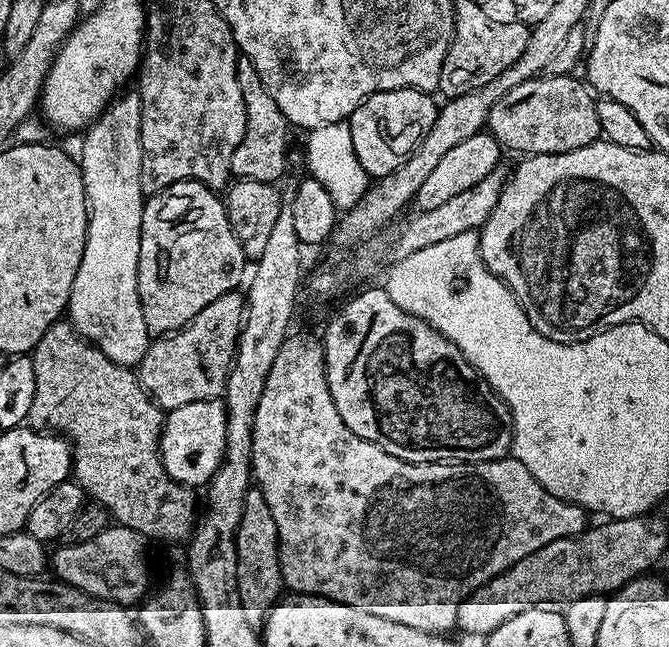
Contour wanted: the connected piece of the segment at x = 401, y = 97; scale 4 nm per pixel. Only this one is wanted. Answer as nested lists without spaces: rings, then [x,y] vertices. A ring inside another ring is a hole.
[[[395,88],[394,90],[382,90],[378,94],[370,94],[370,98],[366,98],[358,106],[358,110],[354,110],[354,114],[349,116],[347,123],[350,126],[350,138],[352,139],[352,145],[354,146],[354,154],[358,154],[358,162],[362,162],[362,170],[366,170],[366,174],[369,178],[379,178],[390,174],[394,170],[398,170],[398,166],[402,166],[405,156],[409,156],[414,149],[418,146],[418,142],[425,134],[430,130],[430,126],[434,126],[434,118],[438,111],[437,101],[432,101],[433,97],[429,93],[418,90],[417,88]]]

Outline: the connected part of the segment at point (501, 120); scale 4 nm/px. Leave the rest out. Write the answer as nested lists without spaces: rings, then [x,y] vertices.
[[[544,74],[514,86],[514,90],[502,94],[502,98],[498,98],[496,105],[490,110],[487,131],[507,151],[509,148],[512,152],[524,152],[520,154],[528,156],[562,154],[570,150],[582,150],[582,146],[590,146],[595,140],[601,139],[596,100],[589,85],[583,79],[575,80],[574,77],[572,74]]]

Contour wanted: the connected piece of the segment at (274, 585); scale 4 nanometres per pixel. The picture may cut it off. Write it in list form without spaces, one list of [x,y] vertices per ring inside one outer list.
[[[255,486],[249,487],[242,506],[242,520],[238,522],[236,531],[236,553],[238,554],[238,590],[242,598],[242,610],[246,610],[246,622],[250,622],[250,626],[260,630],[264,627],[264,620],[270,609],[281,599],[280,588],[285,587],[285,582],[284,575],[280,573],[278,526],[274,522],[274,514],[270,514],[266,494],[262,494],[262,490]]]

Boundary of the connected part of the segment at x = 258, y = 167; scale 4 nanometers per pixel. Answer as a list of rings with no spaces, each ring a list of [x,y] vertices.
[[[241,55],[237,59],[236,69],[238,87],[242,89],[242,102],[246,106],[246,134],[242,134],[242,142],[238,142],[238,150],[234,150],[234,158],[230,158],[232,176],[242,180],[276,184],[279,176],[288,168],[290,125],[282,110],[278,110],[278,102],[274,102],[266,86],[262,86],[262,78],[258,78],[258,70],[254,70],[254,62]]]

